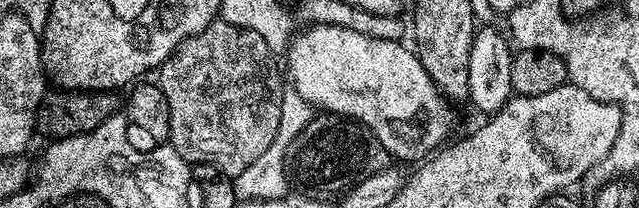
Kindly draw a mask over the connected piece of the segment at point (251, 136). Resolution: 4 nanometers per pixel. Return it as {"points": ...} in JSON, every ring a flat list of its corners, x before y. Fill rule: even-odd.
{"points":[[215,20,212,24,208,24,208,28,204,28,202,34,194,34,191,38,179,44,174,55,169,60,163,62,156,71,156,85,164,92,164,96,168,100,168,108,170,109,170,136,168,139,169,145,177,154,182,157,185,162,197,164,212,164,216,168,220,168,227,176,234,179,250,164,255,163,268,146,272,144,273,137,277,134,277,129,280,123,281,112,281,89,274,90,274,70,270,67,270,46,265,42,265,37,262,34,257,34,254,31,242,30,240,27,233,26,223,20]]}

